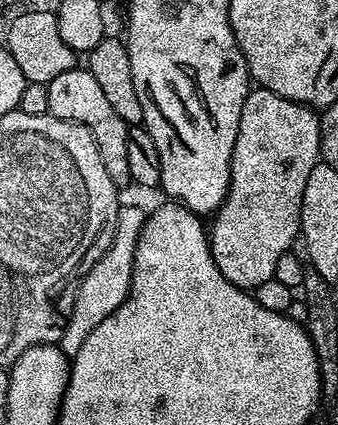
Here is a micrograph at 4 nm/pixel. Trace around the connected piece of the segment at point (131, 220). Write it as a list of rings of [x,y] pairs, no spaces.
[[[122,206],[117,213],[117,224],[111,245],[99,261],[81,279],[77,287],[77,296],[73,302],[73,311],[69,314],[69,323],[65,326],[65,332],[59,344],[66,356],[76,355],[77,350],[87,341],[87,333],[95,329],[108,317],[123,301],[129,298],[129,286],[133,280],[133,262],[135,261],[135,249],[137,248],[137,238],[143,229],[147,218],[146,208]]]

